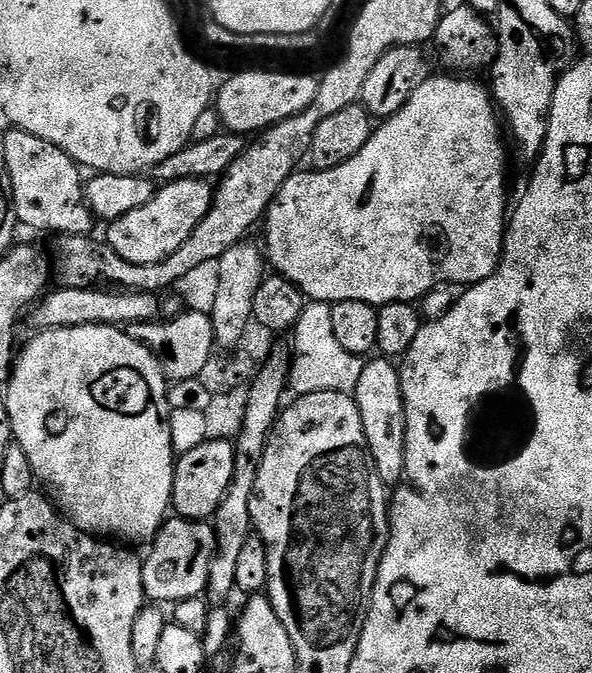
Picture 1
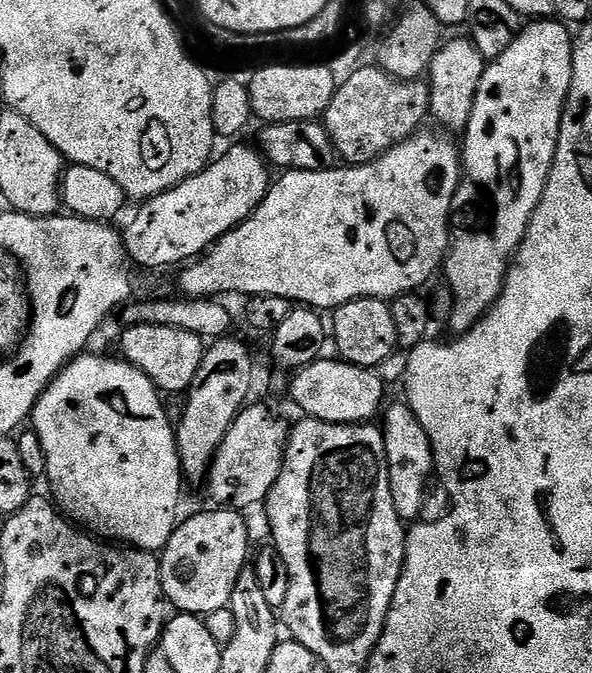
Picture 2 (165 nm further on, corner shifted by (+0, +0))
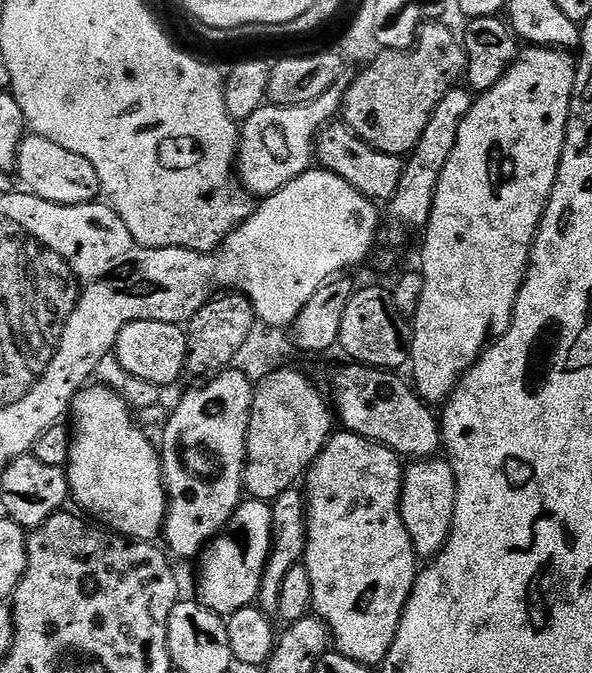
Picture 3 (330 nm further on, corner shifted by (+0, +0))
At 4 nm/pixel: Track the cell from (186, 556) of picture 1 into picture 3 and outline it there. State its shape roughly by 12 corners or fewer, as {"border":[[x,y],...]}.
{"border":[[245,499],[208,545],[199,603],[229,617],[257,603],[272,505]]}

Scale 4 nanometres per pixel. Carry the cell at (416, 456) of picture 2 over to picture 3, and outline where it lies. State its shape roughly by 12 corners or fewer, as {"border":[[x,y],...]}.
{"border":[[444,458],[404,469],[400,513],[417,557],[452,532],[456,479]]}

